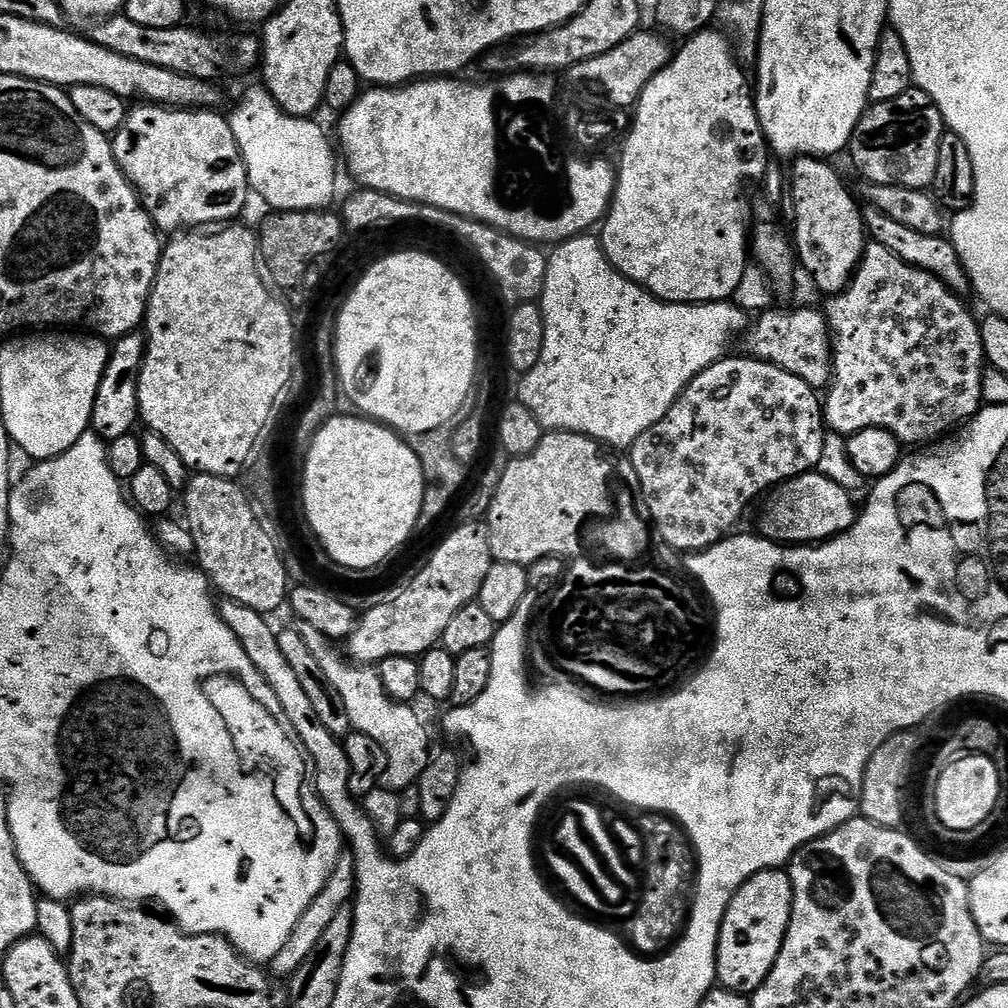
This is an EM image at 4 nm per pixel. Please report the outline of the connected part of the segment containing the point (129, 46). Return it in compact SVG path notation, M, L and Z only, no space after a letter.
M117 14L93 23L90 39L98 46L106 46L106 50L114 54L122 54L150 66L162 66L183 76L193 76L209 82L215 81L215 76L220 76L223 72L232 72L235 68L240 72L248 72L255 64L257 67L261 63L262 44L257 37L255 40L252 36L240 36L235 48L230 41L223 40L220 36L207 36L196 28L188 27L154 30L154 26L138 26L138 22L134 22L128 15Z

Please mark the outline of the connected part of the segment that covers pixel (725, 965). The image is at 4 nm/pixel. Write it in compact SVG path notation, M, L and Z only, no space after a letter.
M767 868L754 874L734 894L730 906L724 915L720 927L720 941L716 944L716 978L721 989L730 992L751 994L757 992L766 982L778 954L782 950L782 942L786 938L786 930L792 913L792 883L787 871L780 868Z

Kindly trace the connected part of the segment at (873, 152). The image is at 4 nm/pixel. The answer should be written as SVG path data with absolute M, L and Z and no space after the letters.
M910 87L890 102L872 104L852 135L852 164L868 184L928 190L938 174L938 146L946 125L938 106L918 87Z

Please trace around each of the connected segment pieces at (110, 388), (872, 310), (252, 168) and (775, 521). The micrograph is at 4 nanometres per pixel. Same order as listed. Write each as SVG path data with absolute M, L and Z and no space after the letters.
M134 331L125 336L119 336L111 345L108 353L108 365L102 374L98 394L94 398L90 425L91 431L105 442L129 435L135 429L132 427L140 420L138 378L140 377L140 367L144 361L145 343L145 337L139 331Z
M875 242L869 243L865 247L863 258L860 259L860 265L856 267L852 281L841 292L831 297L827 301L828 305L823 305L822 308L825 318L828 319L828 330L832 338L832 378L826 389L828 397L825 395L822 400L827 431L837 432L841 438L847 438L853 436L858 430L881 428L890 430L890 434L894 434L894 438L898 438L901 445L928 446L939 441L945 434L951 433L957 426L971 420L984 404L982 374L986 361L977 317L972 317L971 310L960 300L963 299L957 293L950 291L934 274L902 262L902 258L898 258L894 250L886 250L886 246Z
M256 82L244 92L240 105L228 116L228 124L234 130L238 150L244 159L248 187L256 192L277 212L318 212L329 207L336 196L336 156L328 136L307 116L292 116L283 112L274 98L264 89L263 83Z
M820 470L803 472L793 480L784 481L767 493L763 504L759 535L785 546L812 546L833 536L841 536L852 527L858 515L851 494L838 481L823 476Z

